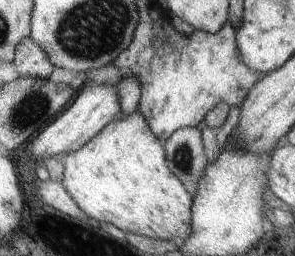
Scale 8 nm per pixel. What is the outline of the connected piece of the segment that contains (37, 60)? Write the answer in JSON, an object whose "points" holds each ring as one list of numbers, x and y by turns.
{"points":[[32,36,22,40,22,44,18,46,18,54,16,54,16,70,22,78,50,78,50,72,54,68,50,54,42,48,42,44,38,44]]}

